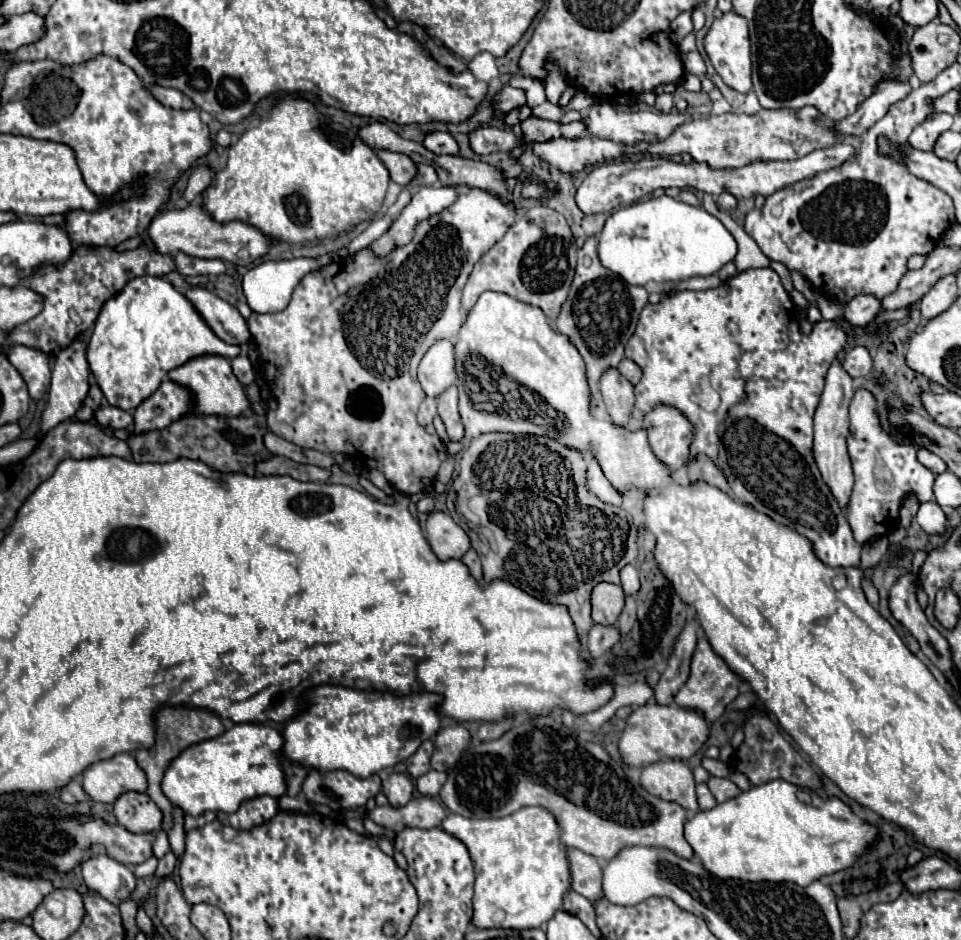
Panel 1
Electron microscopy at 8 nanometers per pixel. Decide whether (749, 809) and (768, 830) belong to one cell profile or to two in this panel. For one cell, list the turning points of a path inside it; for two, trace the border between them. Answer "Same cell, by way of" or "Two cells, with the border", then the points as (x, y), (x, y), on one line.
Same cell, by way of (761, 816)

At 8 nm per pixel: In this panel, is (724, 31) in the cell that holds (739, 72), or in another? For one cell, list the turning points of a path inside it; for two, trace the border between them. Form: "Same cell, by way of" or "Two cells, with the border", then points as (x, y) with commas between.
Same cell, by way of (730, 47)

